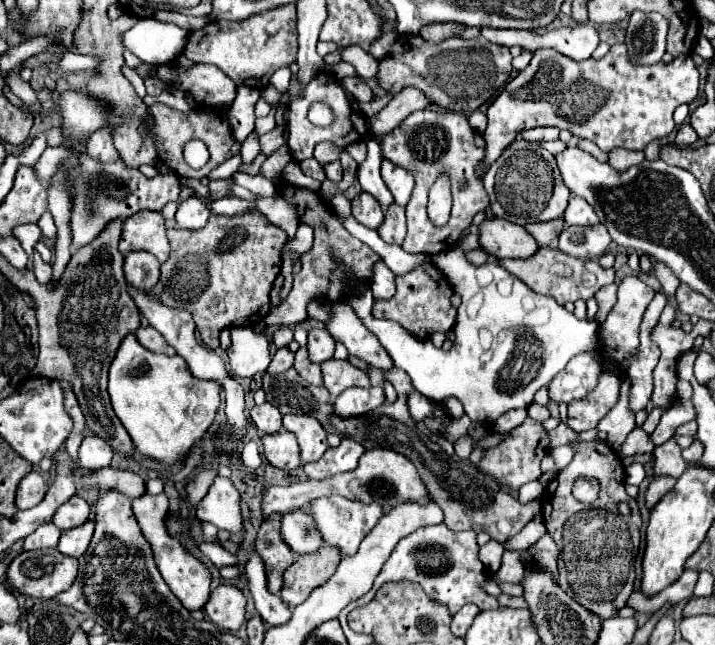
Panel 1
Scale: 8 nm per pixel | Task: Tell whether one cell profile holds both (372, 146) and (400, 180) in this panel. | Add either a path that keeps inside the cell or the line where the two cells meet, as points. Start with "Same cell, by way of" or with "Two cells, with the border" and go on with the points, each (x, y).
Two cells, with the border (384, 159), (380, 167), (381, 178), (385, 181), (385, 184), (387, 185), (389, 192), (391, 192), (391, 194), (393, 195), (394, 203)

